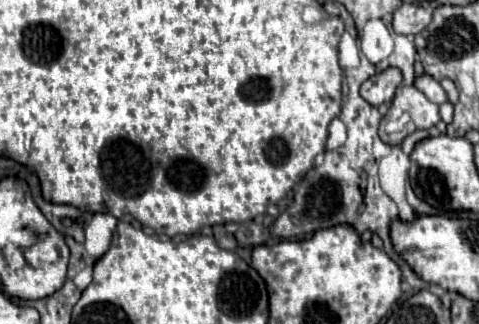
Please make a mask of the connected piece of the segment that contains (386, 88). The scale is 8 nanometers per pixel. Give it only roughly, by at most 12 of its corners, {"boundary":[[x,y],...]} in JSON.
{"boundary":[[389,67],[361,85],[371,105],[393,99],[401,71]]}

